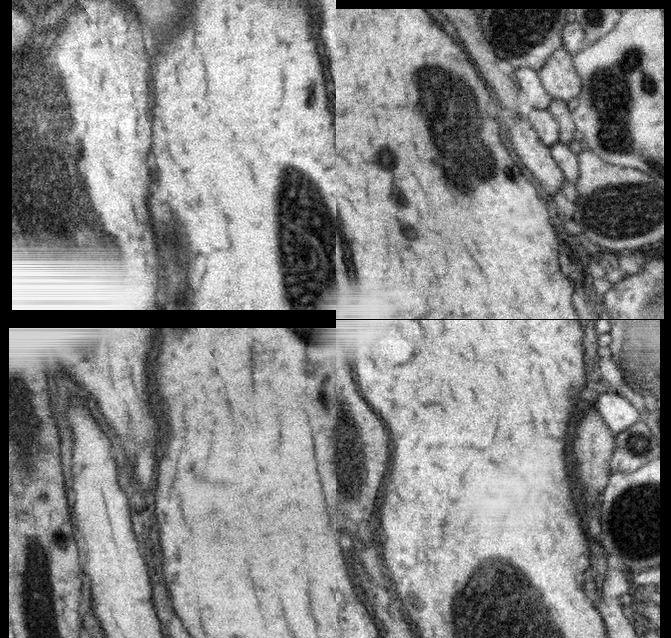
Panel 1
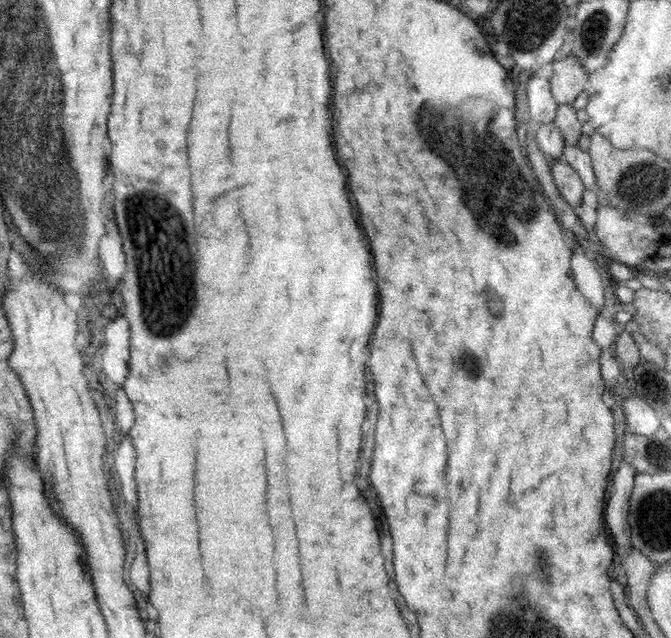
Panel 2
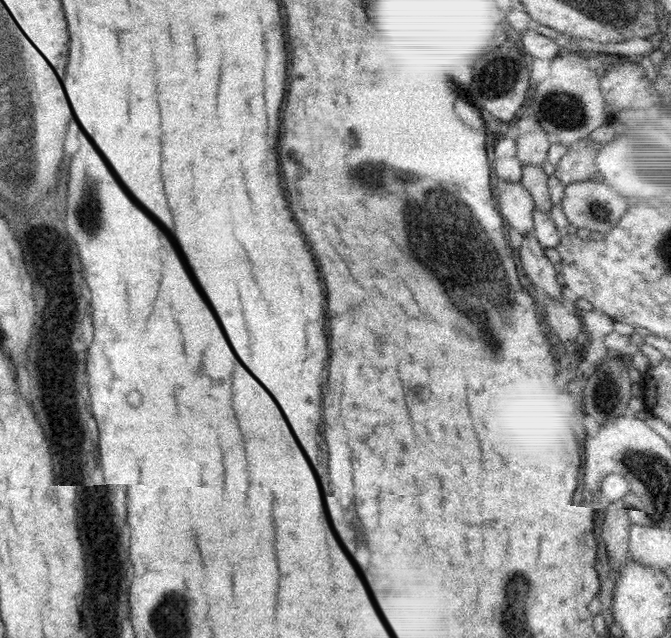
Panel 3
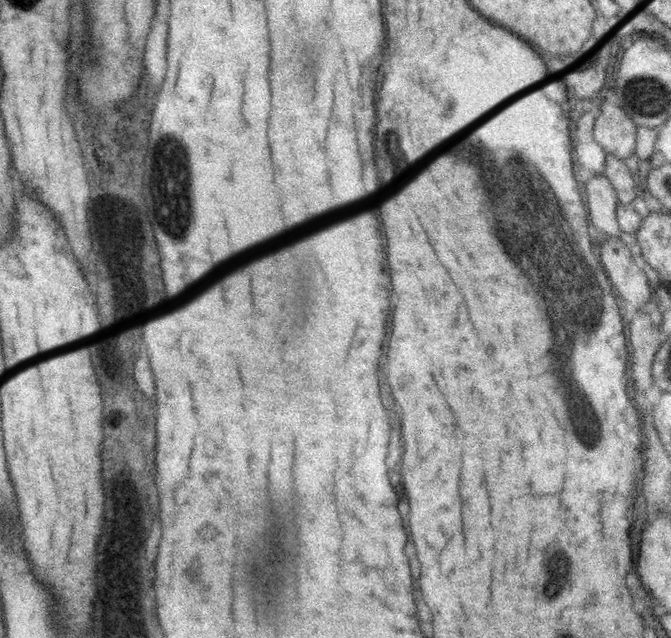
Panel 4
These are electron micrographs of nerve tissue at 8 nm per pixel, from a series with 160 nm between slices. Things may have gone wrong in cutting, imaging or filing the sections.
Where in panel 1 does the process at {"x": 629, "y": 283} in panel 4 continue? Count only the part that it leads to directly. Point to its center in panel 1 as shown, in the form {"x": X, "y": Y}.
{"x": 535, "y": 155}

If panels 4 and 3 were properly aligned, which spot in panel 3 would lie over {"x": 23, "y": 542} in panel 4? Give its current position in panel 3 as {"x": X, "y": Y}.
{"x": 2, "y": 599}

